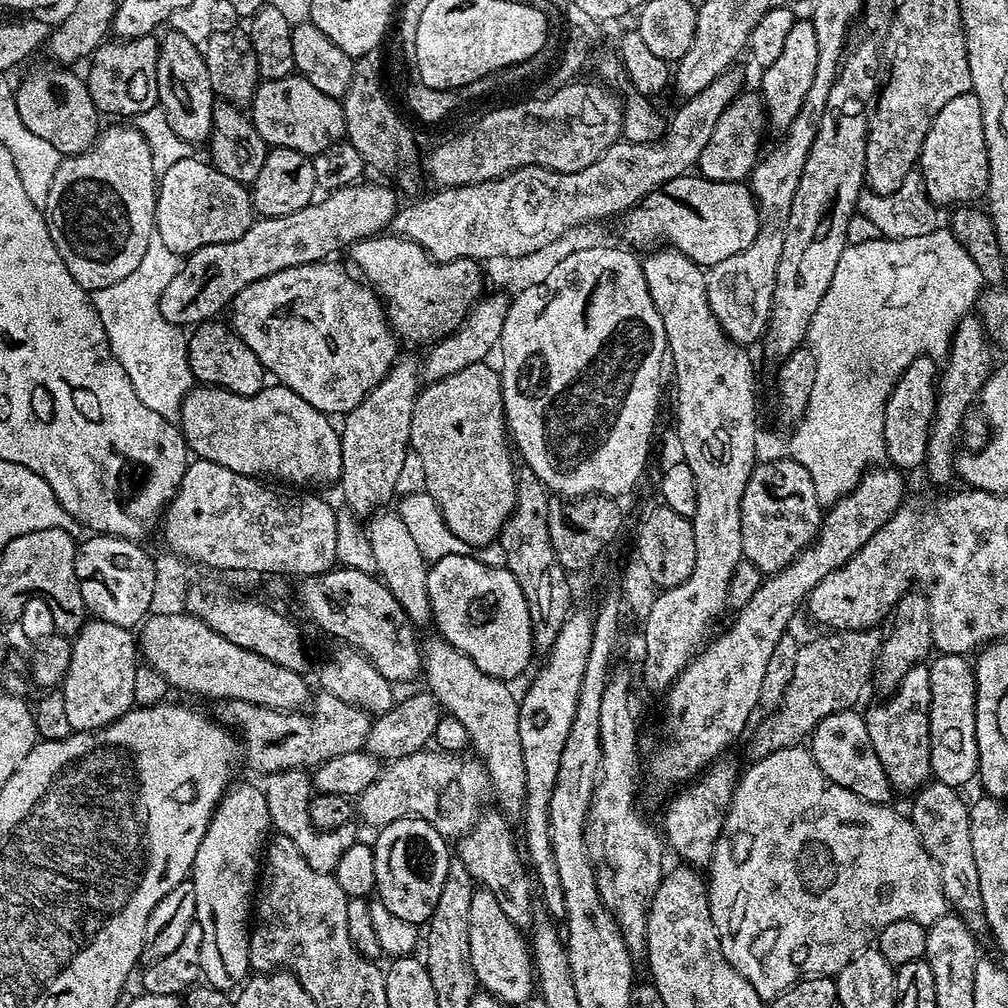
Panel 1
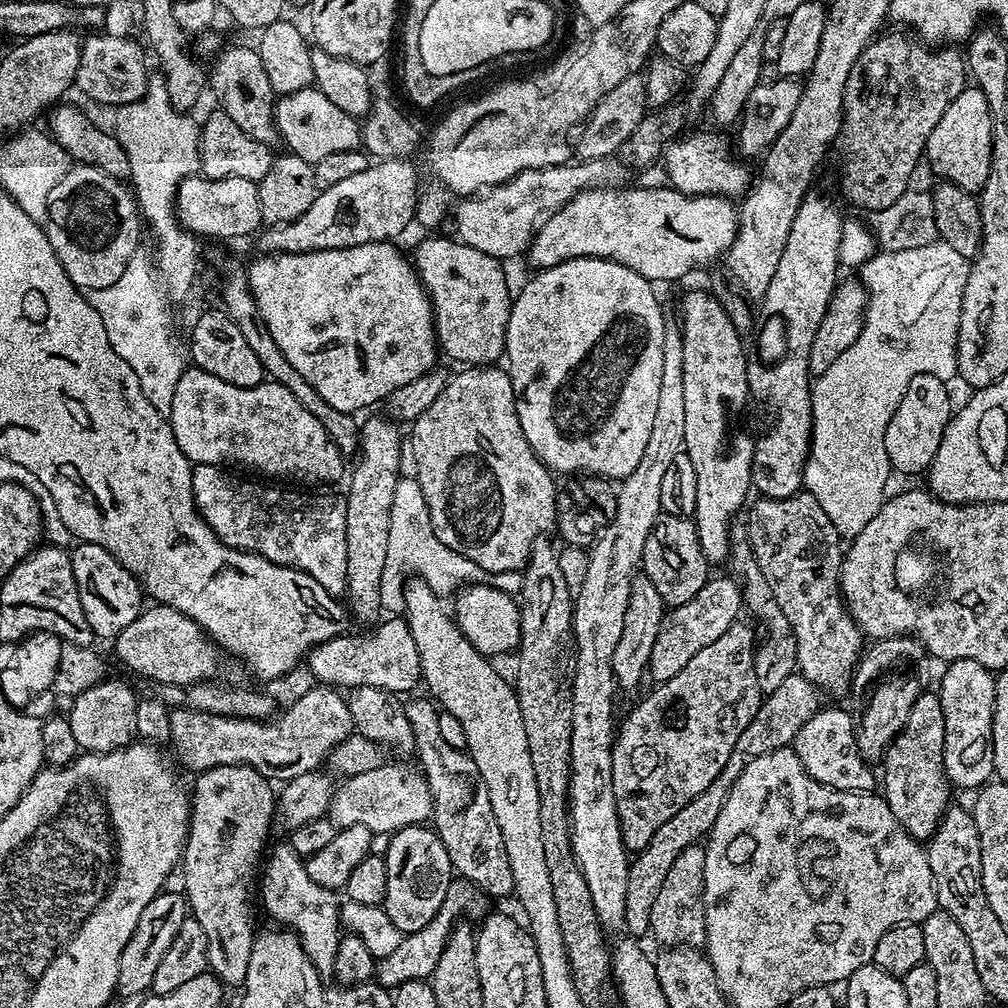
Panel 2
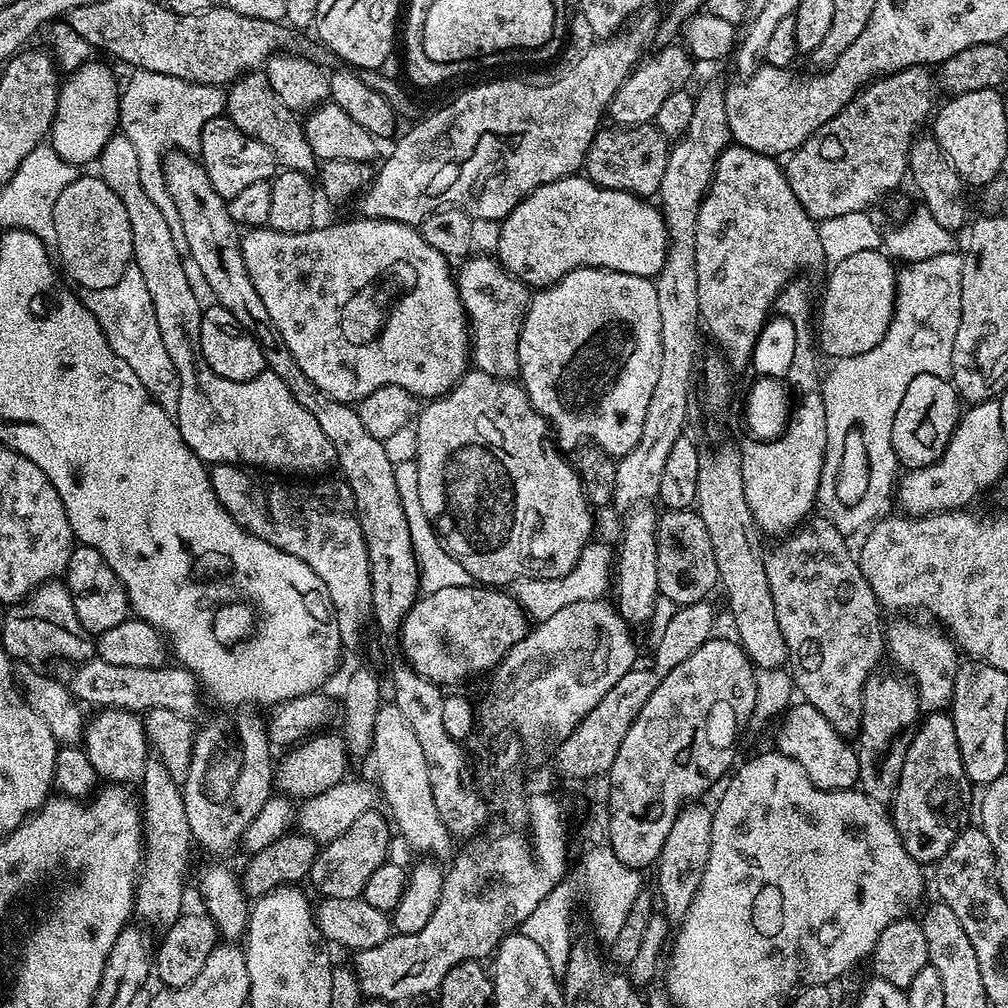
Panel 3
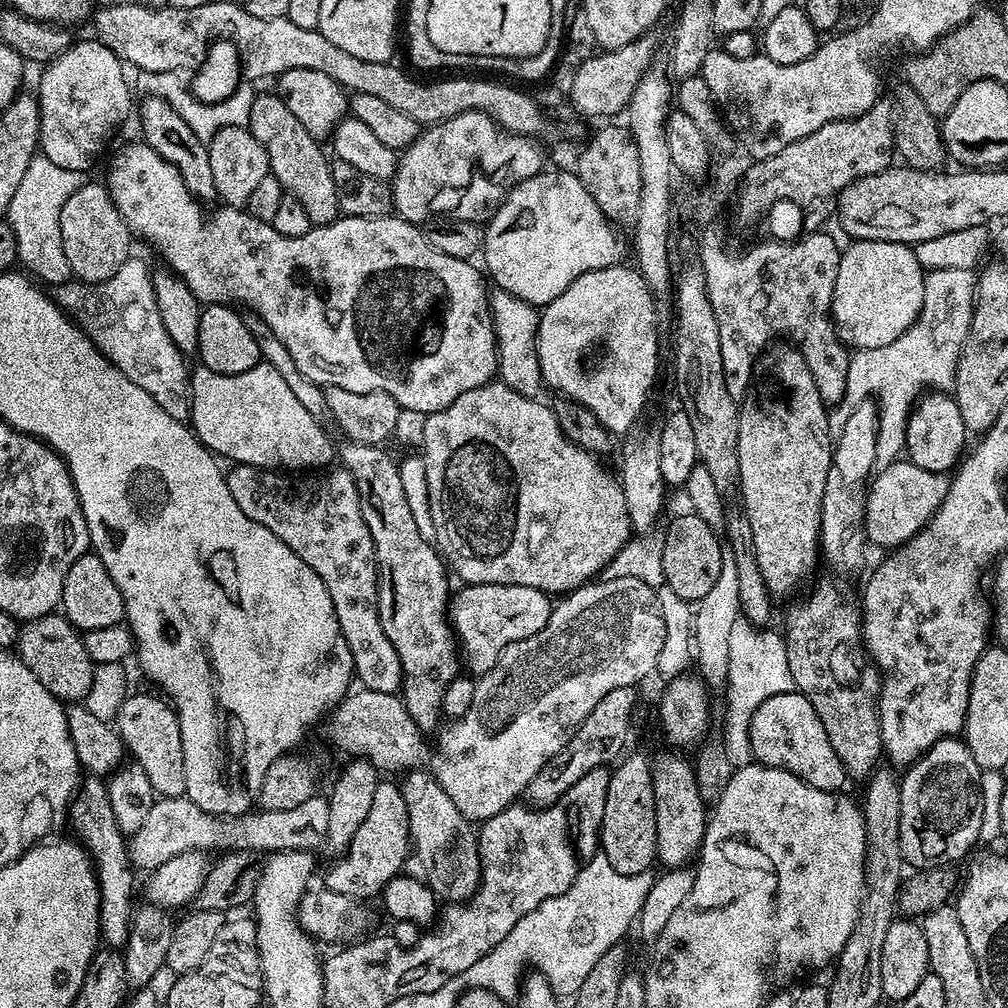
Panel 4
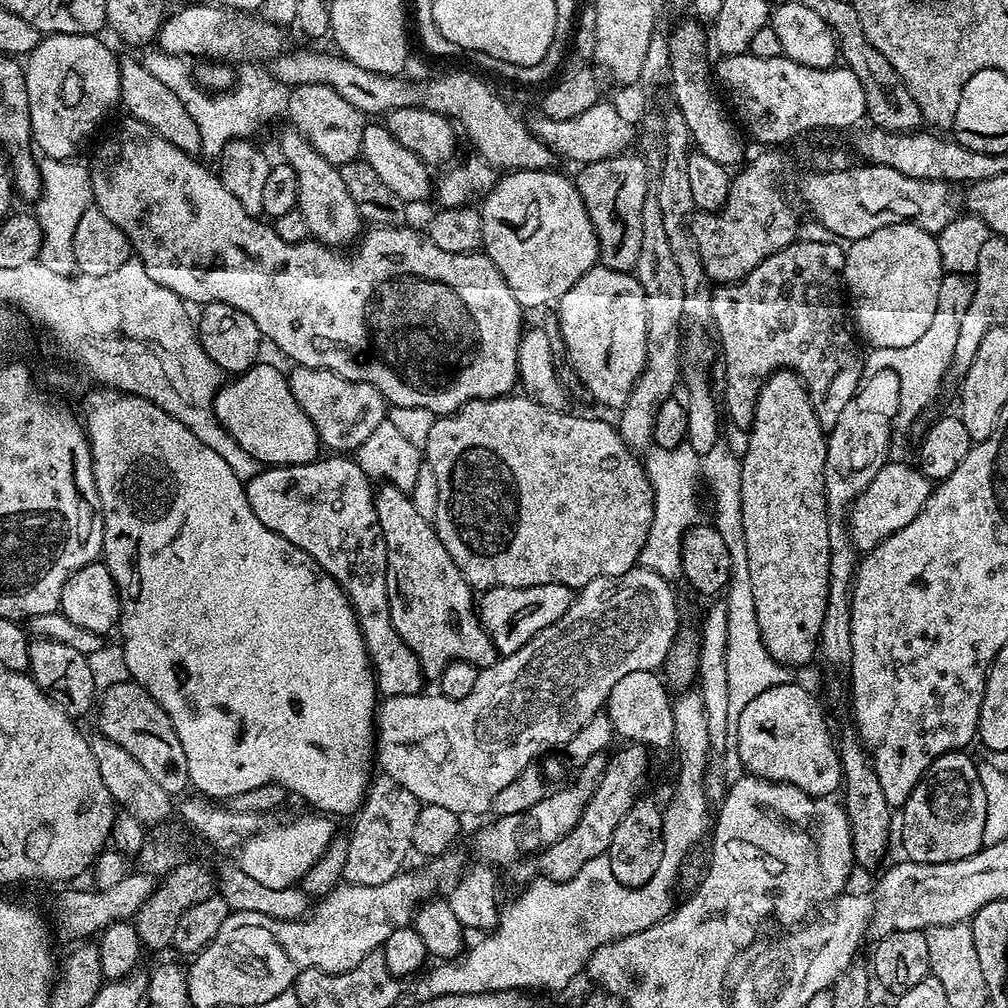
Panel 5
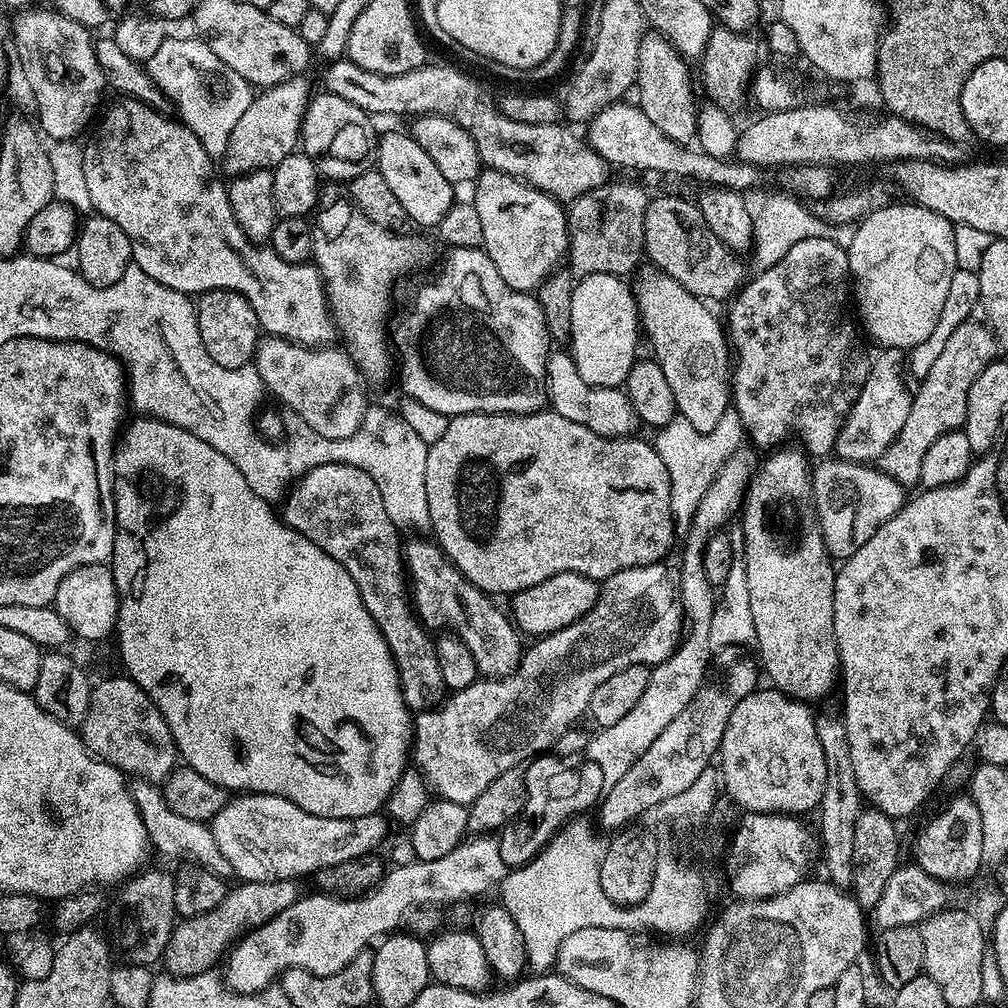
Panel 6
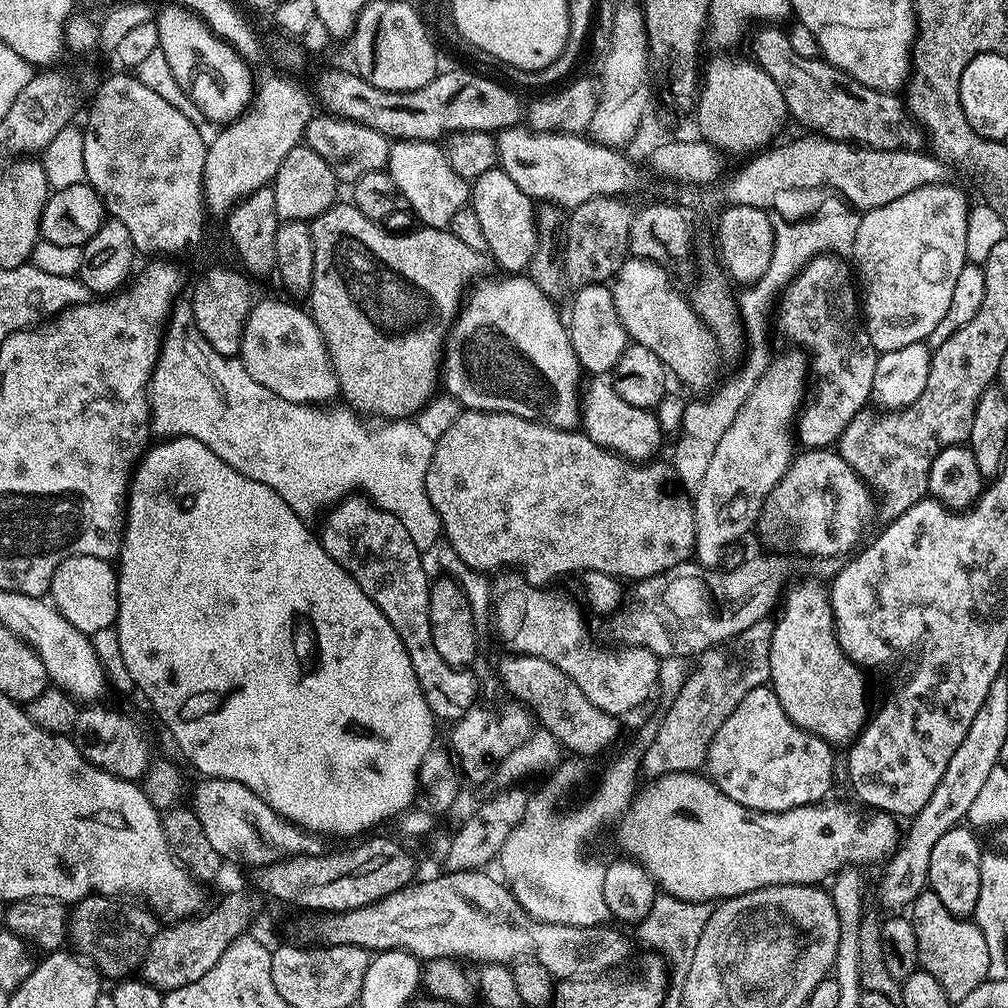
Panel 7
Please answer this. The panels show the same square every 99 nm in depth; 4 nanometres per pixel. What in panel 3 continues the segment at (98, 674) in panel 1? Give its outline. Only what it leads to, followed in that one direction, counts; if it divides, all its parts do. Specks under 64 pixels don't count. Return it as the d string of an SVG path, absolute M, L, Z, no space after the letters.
M101 708L95 715L93 720L91 717L87 721L82 741L84 752L90 758L90 766L94 766L101 781L139 785L144 779L146 758L150 754L143 719L137 713L127 712L121 708Z

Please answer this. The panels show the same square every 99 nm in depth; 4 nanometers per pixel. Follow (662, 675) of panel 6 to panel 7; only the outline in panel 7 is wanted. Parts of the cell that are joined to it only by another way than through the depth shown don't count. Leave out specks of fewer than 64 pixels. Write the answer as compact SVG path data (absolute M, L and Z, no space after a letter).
M792 350L785 356L778 355L771 361L769 368L757 386L751 391L741 410L734 417L734 422L726 430L726 434L719 439L711 455L710 466L702 477L702 482L694 491L694 560L701 569L716 570L723 565L724 552L733 547L748 531L757 527L760 512L764 508L766 498L778 486L778 482L792 465L794 451L794 421L805 403L806 391L804 383L810 380L810 364L805 353Z

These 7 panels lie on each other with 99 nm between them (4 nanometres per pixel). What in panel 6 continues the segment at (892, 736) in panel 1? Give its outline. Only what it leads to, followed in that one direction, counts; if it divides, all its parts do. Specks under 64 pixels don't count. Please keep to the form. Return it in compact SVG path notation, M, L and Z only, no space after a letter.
M971 795L956 796L921 830L916 840L915 867L926 870L926 874L939 880L953 882L970 879L984 863L982 814L978 814L978 806Z

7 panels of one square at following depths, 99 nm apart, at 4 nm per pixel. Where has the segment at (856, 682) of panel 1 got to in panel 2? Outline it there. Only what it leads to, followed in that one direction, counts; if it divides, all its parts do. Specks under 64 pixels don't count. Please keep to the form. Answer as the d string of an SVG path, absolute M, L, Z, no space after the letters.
M799 674L786 678L786 682L778 686L778 690L767 693L760 701L758 714L750 718L750 726L746 726L738 742L734 742L734 750L730 750L730 758L726 758L722 774L718 774L718 778L714 778L714 782L710 782L710 786L706 786L702 794L686 802L686 806L682 806L682 810L678 810L674 818L662 822L662 826L658 826L654 838L650 838L648 845L631 857L626 878L623 923L623 927L628 928L629 933L641 934L640 932L649 931L650 910L654 906L654 898L658 898L658 894L662 891L662 882L666 882L666 874L670 871L674 858L678 858L682 850L686 850L712 831L714 822L718 822L718 814L722 814L722 806L730 790L734 790L734 782L738 782L742 770L746 770L746 766L750 766L754 758L762 758L762 754L770 754L779 748L789 747L795 741L798 730L802 730L802 726L810 722L813 714L820 711L822 707L820 696L822 697L821 689L815 688L805 676Z

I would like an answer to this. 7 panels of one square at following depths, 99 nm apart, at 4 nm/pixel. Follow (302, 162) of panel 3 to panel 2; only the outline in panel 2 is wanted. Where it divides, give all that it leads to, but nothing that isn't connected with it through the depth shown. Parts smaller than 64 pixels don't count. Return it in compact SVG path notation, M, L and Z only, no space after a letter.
M255 47L226 48L215 57L217 60L212 72L210 68L210 92L212 88L213 94L220 99L219 111L230 114L230 118L234 118L234 123L242 126L242 130L246 130L250 138L269 146L279 145L280 132L276 128L278 97L270 86L270 78L266 78L266 69L262 66L259 51Z

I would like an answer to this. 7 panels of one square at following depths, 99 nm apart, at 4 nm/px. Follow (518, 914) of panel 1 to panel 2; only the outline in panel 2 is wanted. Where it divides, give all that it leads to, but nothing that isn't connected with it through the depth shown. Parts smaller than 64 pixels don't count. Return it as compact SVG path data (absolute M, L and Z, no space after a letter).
M431 699L407 701L403 707L413 731L414 756L420 759L418 768L432 795L430 820L434 831L442 838L442 846L446 846L450 854L455 875L476 885L481 893L511 897L516 890L514 874L510 874L502 830L498 830L498 822L490 806L490 794L486 790L486 782L482 782L478 766L465 749L450 746L450 742L442 738L438 726L440 712Z

